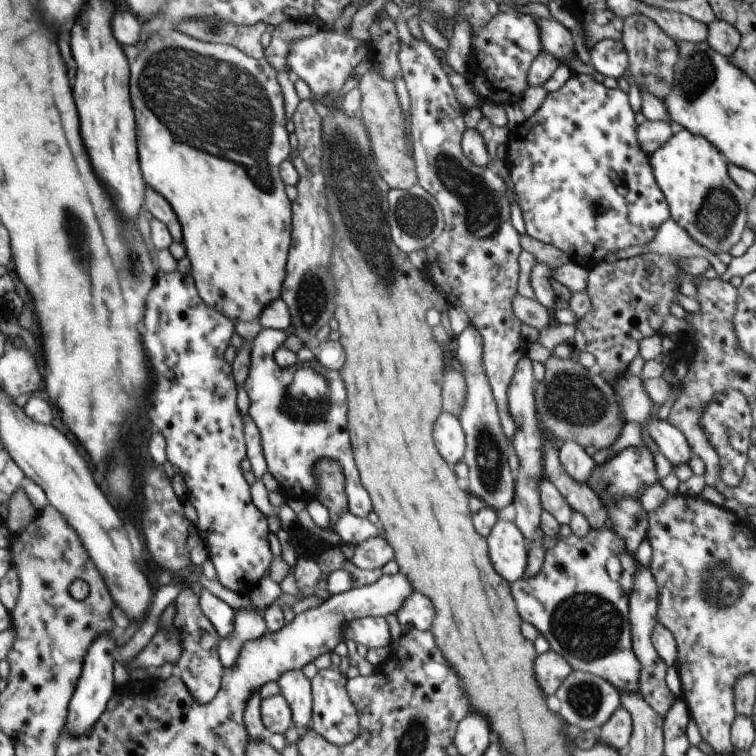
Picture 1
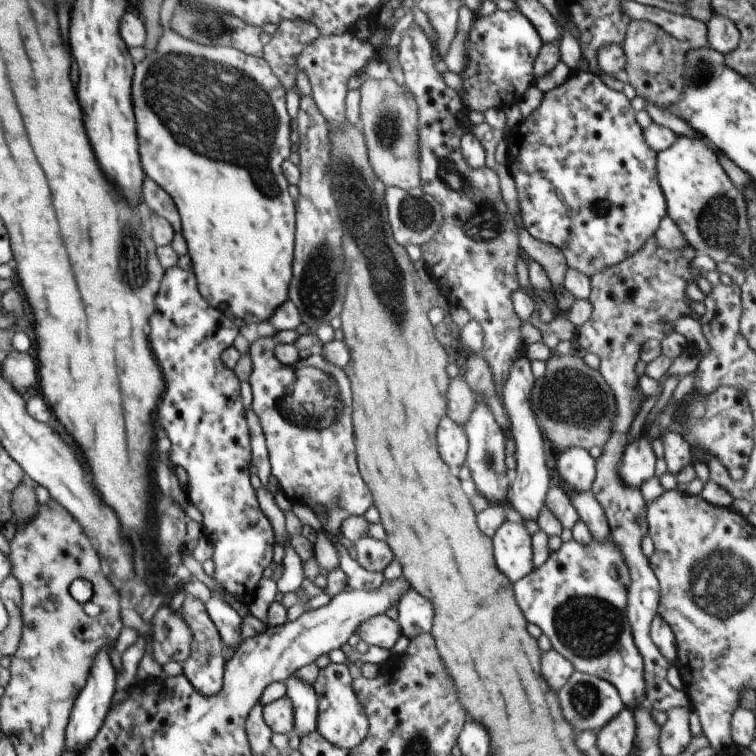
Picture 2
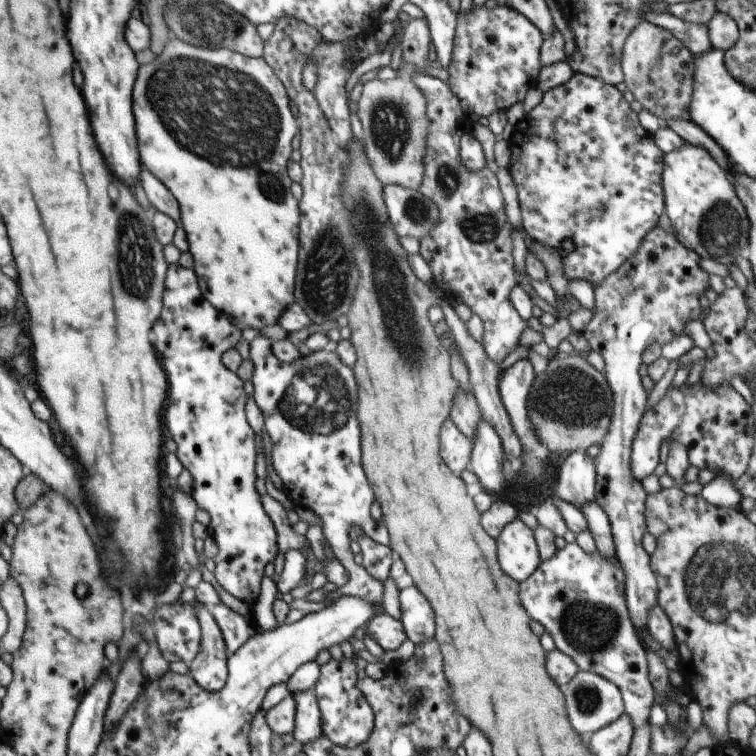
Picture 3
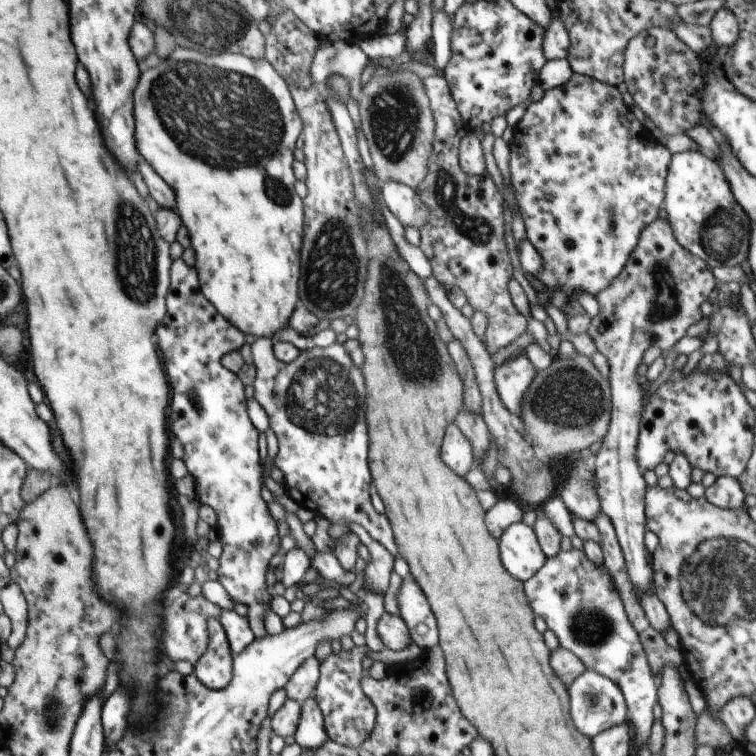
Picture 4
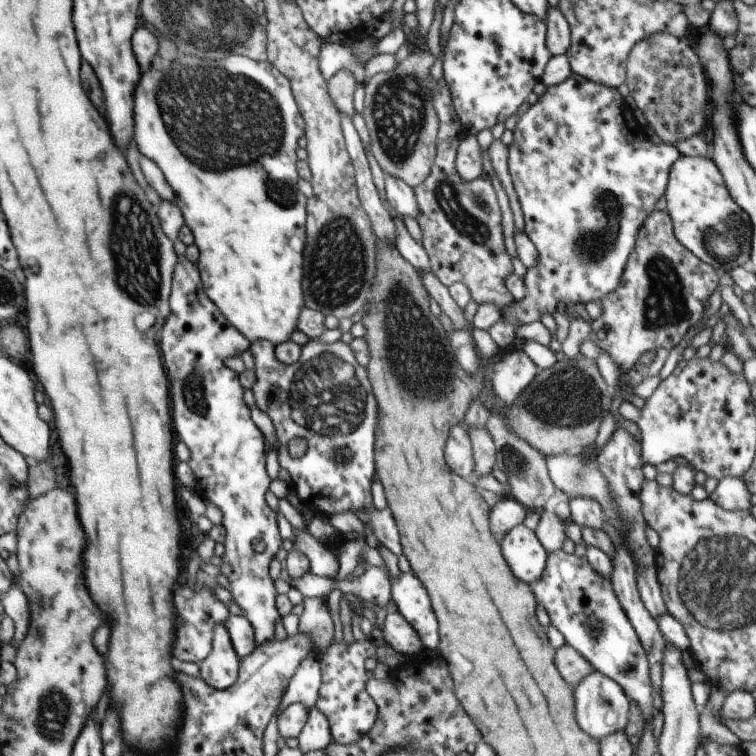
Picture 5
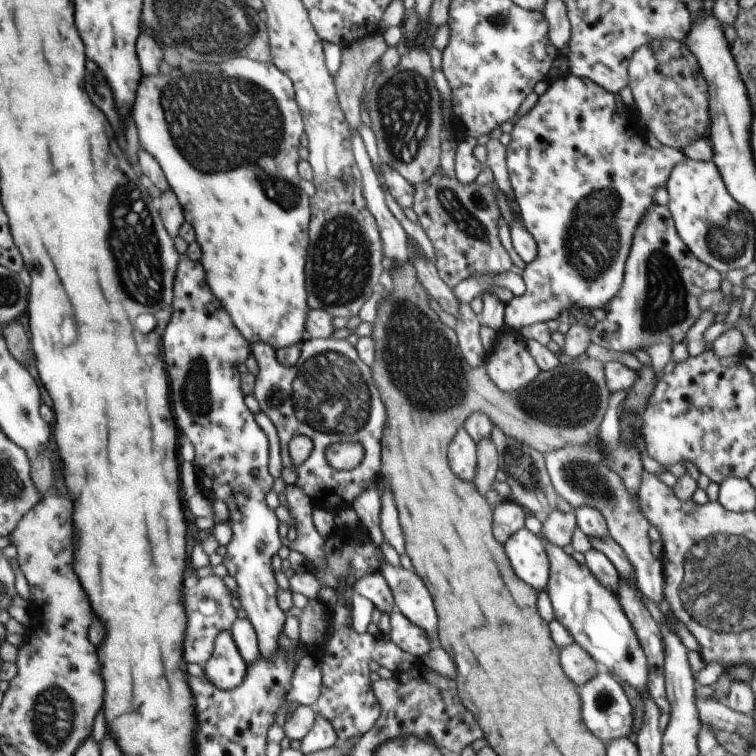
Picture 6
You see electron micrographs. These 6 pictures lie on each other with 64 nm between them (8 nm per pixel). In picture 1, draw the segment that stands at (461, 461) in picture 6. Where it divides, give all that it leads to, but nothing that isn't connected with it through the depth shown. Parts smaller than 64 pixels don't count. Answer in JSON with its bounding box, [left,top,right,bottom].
[434,411,466,464]

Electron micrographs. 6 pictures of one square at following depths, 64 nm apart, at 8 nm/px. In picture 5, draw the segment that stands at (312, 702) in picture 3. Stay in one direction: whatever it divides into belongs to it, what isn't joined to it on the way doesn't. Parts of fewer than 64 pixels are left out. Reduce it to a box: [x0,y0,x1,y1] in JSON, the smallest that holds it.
[298,707,333,754]

